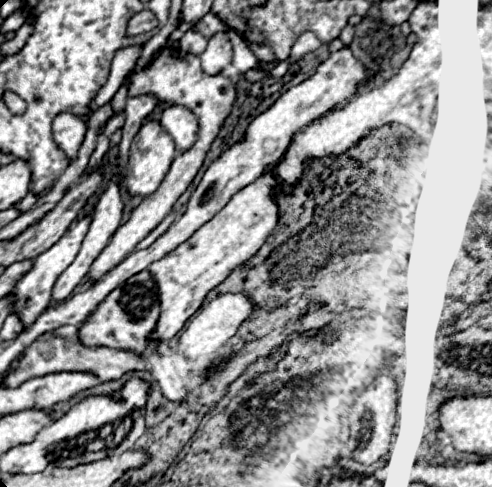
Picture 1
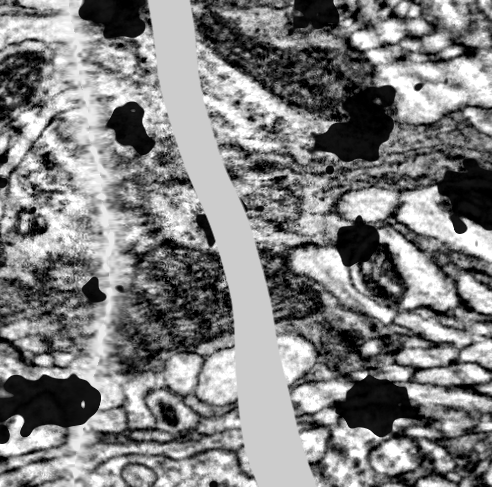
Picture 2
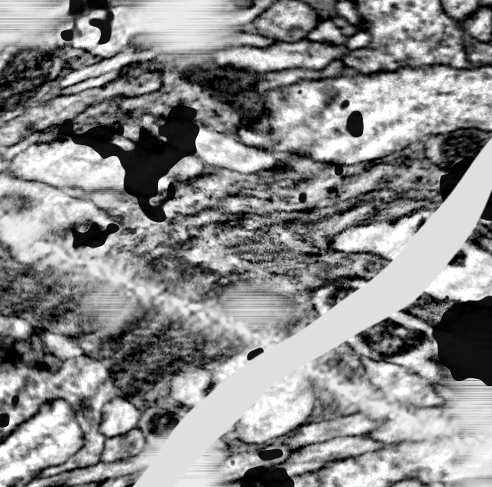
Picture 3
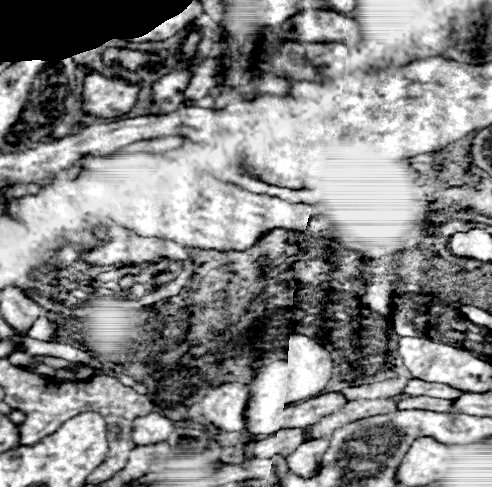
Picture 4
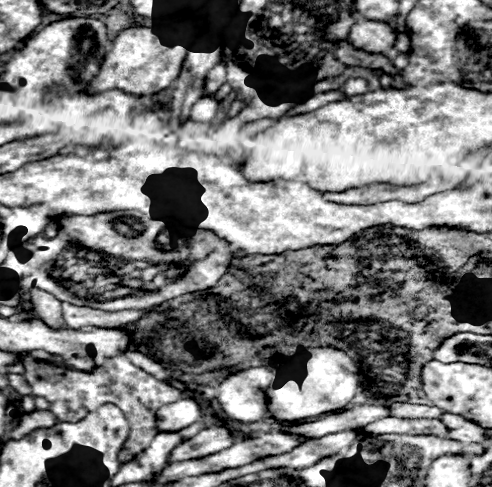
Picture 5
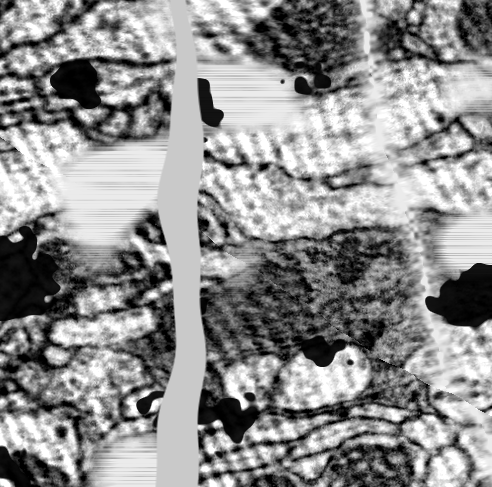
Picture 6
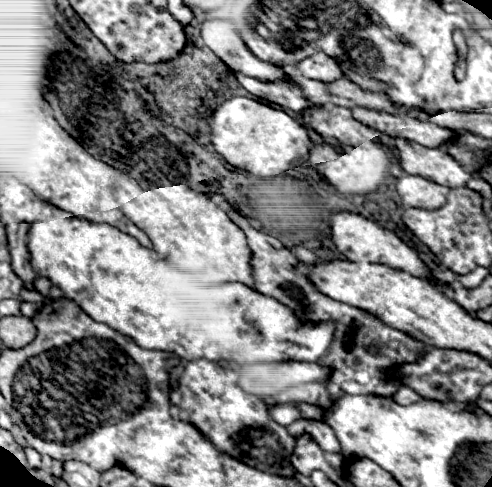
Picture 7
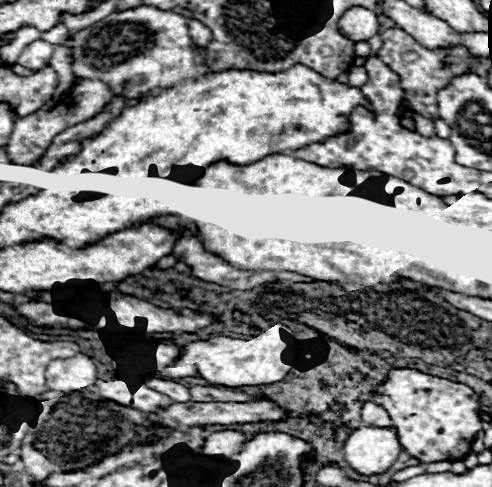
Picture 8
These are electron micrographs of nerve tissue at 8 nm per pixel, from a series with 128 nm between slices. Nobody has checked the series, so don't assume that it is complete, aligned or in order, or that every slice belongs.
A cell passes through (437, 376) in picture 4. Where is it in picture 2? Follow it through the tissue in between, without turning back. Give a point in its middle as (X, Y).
(329, 265)

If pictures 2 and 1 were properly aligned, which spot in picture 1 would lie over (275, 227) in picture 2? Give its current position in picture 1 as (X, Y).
(242, 265)

